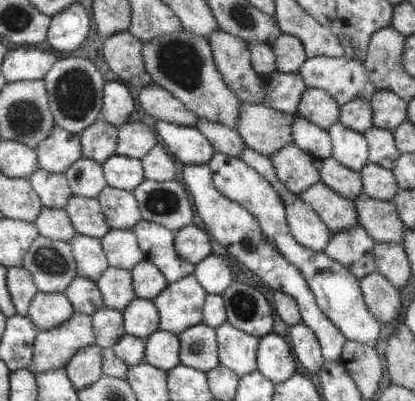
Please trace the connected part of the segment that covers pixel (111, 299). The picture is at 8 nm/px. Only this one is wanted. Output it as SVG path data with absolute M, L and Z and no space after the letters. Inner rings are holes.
M110 266L97 284L108 307L124 311L137 298L131 270Z

